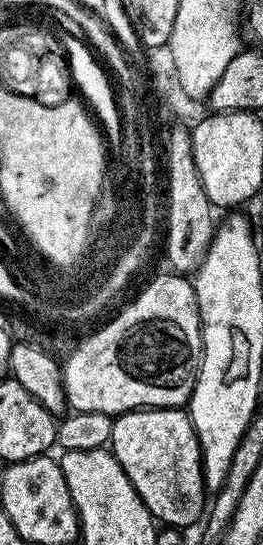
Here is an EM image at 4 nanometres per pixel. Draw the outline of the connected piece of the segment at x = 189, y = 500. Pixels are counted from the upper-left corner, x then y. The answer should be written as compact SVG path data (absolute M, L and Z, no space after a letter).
M142 408L113 419L113 455L119 460L127 480L135 488L143 504L152 512L158 523L169 528L186 528L192 522L200 523L207 510L205 472L201 468L201 445L188 413L181 408Z

